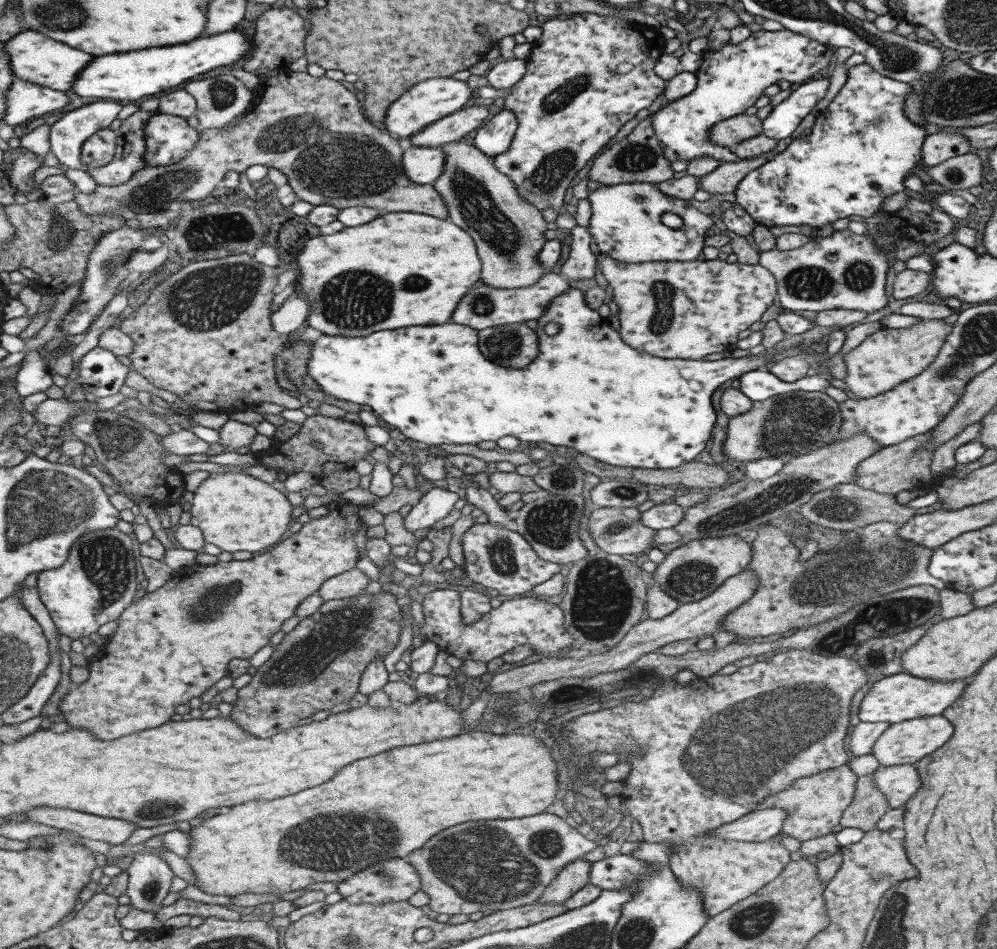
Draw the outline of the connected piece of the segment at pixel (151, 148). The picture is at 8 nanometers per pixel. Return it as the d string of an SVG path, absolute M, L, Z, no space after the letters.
M160 112L150 118L144 130L147 167L167 166L183 160L200 139L200 129L189 126L187 119Z

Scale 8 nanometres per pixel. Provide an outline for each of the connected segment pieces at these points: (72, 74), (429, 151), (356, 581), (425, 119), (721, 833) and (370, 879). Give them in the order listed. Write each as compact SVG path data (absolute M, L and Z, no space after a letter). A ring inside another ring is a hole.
M30 29L18 32L15 38L6 40L6 53L10 57L14 78L20 77L22 80L62 92L71 89L74 80L78 80L80 76L80 70L86 68L94 58L88 52L80 52L76 48L70 48L68 44L62 44L62 41L50 39L44 33Z
M405 144L402 163L409 180L418 184L433 183L443 176L447 155L440 147L412 147Z
M354 567L352 570L328 578L317 592L325 601L360 596L370 582L370 577Z
M434 77L411 86L396 102L386 110L384 123L386 131L403 143L426 126L433 124L444 116L463 109L464 104L474 94L474 82L454 79L454 77Z
M768 807L754 810L738 820L710 830L710 837L746 842L762 842L776 838L784 820L788 818L786 809Z
M386 858L376 864L370 864L338 883L341 898L354 904L382 904L394 901L407 901L416 892L421 891L420 874L404 858Z

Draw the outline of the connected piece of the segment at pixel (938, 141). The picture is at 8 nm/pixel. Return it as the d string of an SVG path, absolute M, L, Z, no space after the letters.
M934 131L927 137L922 147L922 159L924 170L936 167L938 164L970 152L971 141L960 132Z

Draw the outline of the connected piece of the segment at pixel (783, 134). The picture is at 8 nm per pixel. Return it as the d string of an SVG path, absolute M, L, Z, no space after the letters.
M824 77L800 84L763 119L762 135L776 141L790 137L803 118L824 98L829 86L830 79Z

